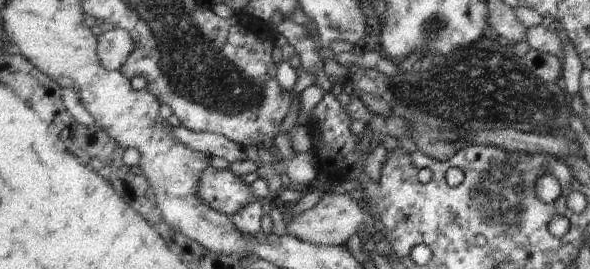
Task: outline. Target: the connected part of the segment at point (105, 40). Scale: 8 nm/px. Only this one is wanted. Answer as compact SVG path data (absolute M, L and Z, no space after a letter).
M114 28L98 36L100 60L112 72L122 70L126 62L130 62L130 56L134 54L134 50L136 50L136 42L128 30Z

